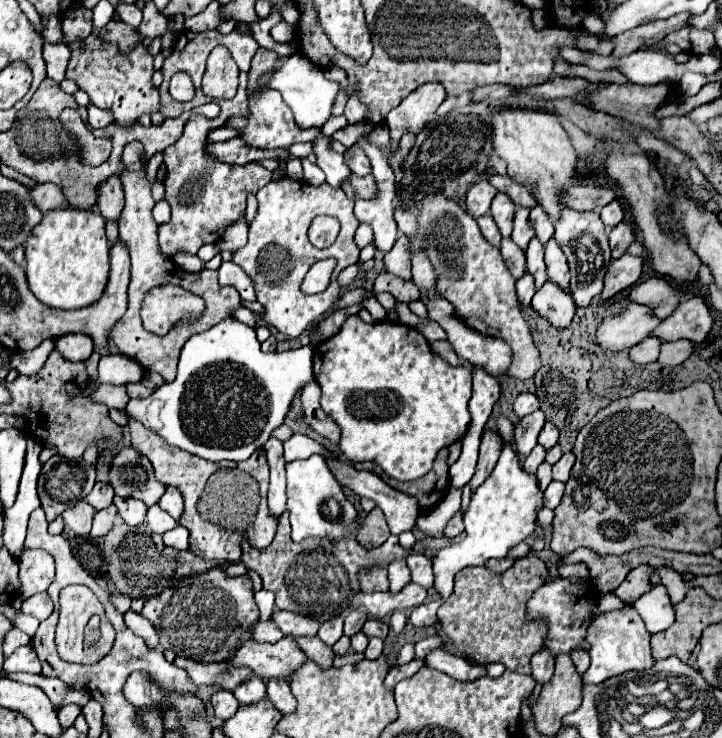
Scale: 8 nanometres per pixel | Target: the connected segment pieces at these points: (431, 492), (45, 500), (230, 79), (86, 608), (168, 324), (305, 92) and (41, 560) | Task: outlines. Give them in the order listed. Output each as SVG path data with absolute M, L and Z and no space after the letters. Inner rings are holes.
M442 448L438 452L436 460L434 460L432 470L420 480L398 482L398 480L388 478L388 476L384 476L382 480L388 482L392 488L396 488L396 490L400 490L408 496L414 496L418 500L420 514L424 514L430 508L434 508L448 492L448 464L446 464L446 458L448 458L448 448Z
M52 456L40 472L38 494L46 520L52 522L66 508L74 506L88 496L96 482L92 464L82 468L78 462L70 462L60 456Z
M217 46L211 52L206 62L206 74L202 80L204 94L212 98L232 98L236 94L236 64L232 62L229 51L223 46ZM214 55L216 60L214 60ZM220 58L220 60L218 60Z
M68 586L60 592L60 620L56 628L56 648L59 656L71 663L95 664L102 659L112 648L116 632L105 615L105 610L100 600L92 594L86 586ZM92 616L100 616L100 637L88 649L84 647L84 628Z
M162 284L152 288L142 302L142 324L148 332L164 336L176 324L202 316L204 300L180 286Z
M298 52L294 56L286 58L278 66L278 70L274 70L270 74L268 88L274 88L274 90L278 90L284 96L284 102L288 106L292 106L294 118L296 118L296 122L302 128L314 128L314 126L318 128L318 126L324 126L324 122L332 114L332 104L334 104L334 98L338 94L338 84L326 80L324 78L324 72L318 66L312 66L312 62L308 62Z
M28 550L18 558L20 566L20 596L30 598L32 594L46 592L54 578L54 558L44 550Z

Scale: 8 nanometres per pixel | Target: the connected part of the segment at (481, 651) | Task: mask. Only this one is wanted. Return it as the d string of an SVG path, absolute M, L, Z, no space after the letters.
M534 552L518 558L502 574L496 574L486 566L466 566L460 570L452 596L438 608L442 632L450 640L444 648L454 656L474 660L476 664L500 662L508 670L530 674L530 658L540 650L544 630L532 626L532 622L524 622L524 606L546 578L546 564Z

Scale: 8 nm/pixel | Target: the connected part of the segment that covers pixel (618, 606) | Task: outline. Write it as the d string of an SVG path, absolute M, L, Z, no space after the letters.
M602 594L600 602L598 602L598 610L600 612L612 612L612 610L622 610L626 606L626 602L622 602L618 596L614 594Z

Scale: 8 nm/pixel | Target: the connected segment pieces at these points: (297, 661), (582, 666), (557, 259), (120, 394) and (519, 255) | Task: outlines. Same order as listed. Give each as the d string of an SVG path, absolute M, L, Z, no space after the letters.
M282 638L272 646L248 640L236 652L232 664L248 666L260 678L290 678L306 662L294 638Z
M576 650L576 654L570 654L570 658L572 658L572 662L574 662L574 666L576 666L578 674L582 676L582 674L586 672L588 664L590 664L590 656L588 656L588 654L584 654L584 650Z
M554 238L546 246L544 262L546 262L546 270L548 270L548 280L554 282L554 284L558 284L564 292L570 292L570 286L568 286L568 280L570 280L568 262L566 262L564 252L560 250L560 246L556 246Z
M102 384L98 388L98 392L92 394L92 398L96 402L106 404L108 408L118 408L118 410L124 410L126 404L128 404L128 400L130 400L124 386L110 386L110 384Z
M504 238L504 240L502 240L500 254L502 254L504 264L506 264L506 268L510 270L510 274L512 274L516 280L522 278L524 272L526 272L526 266L524 266L524 252L522 252L510 238Z

